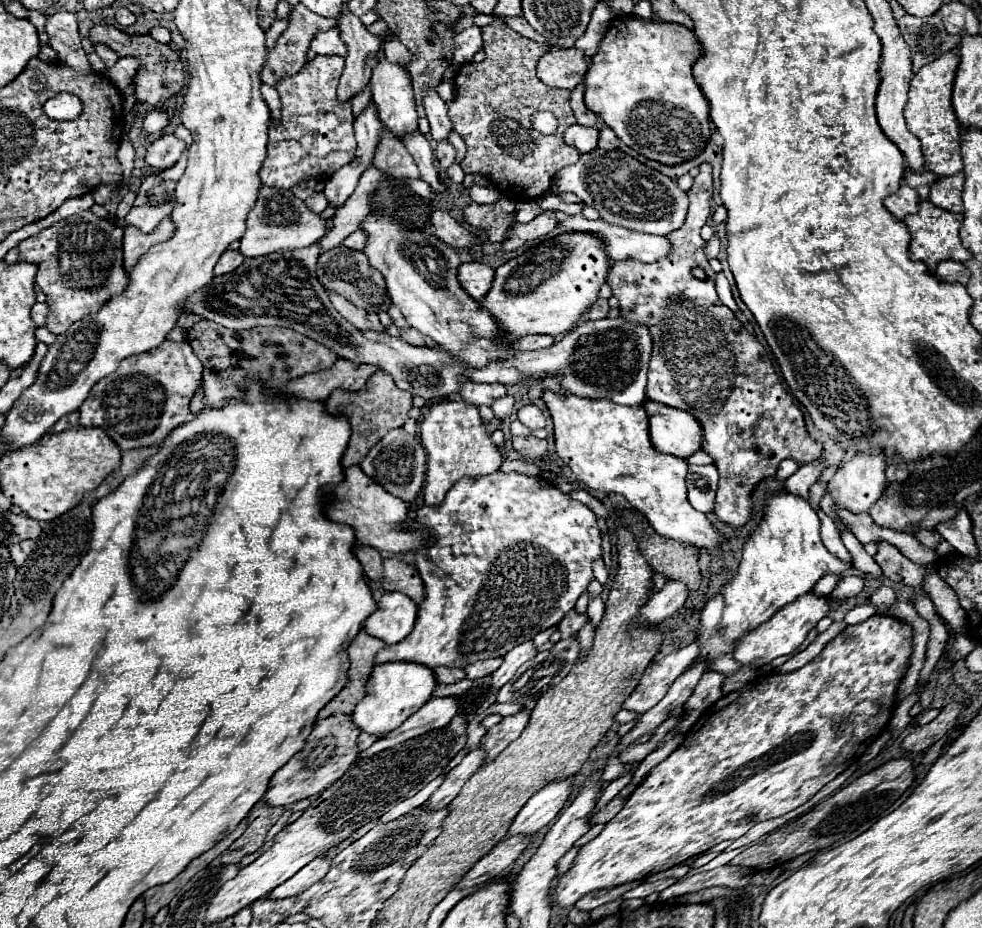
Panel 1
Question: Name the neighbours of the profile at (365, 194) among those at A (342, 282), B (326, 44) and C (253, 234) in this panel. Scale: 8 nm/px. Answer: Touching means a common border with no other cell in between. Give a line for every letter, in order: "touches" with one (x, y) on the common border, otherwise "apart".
A: touches (331, 249)
B: apart
C: touches (322, 235)

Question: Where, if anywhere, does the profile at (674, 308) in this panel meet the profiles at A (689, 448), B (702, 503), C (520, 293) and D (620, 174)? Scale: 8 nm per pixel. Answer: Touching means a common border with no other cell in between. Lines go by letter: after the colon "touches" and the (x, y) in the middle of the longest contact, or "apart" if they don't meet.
A: touches (685, 411)
B: touches (717, 485)
C: touches (607, 272)
D: touches (686, 215)

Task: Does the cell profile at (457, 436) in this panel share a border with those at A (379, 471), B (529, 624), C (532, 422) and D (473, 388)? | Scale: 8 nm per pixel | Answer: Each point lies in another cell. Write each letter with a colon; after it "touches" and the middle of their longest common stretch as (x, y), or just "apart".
A: touches (425, 462)
B: touches (455, 484)
C: apart
D: touches (465, 402)

